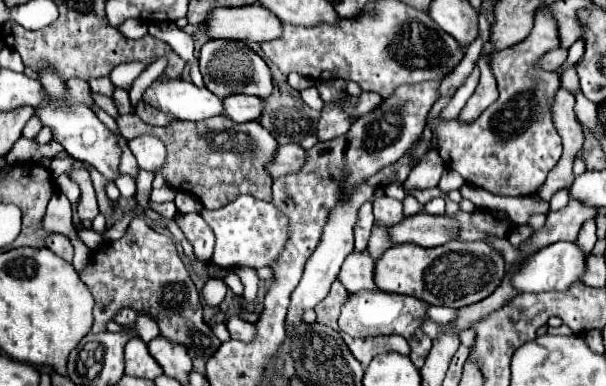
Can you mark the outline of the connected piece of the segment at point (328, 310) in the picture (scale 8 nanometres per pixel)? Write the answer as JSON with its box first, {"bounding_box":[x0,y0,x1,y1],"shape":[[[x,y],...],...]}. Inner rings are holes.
{"bounding_box":[314,280,348,330],"shape":[[[336,280],[336,282],[332,284],[330,294],[328,294],[320,304],[314,306],[316,322],[326,324],[326,326],[332,326],[334,330],[338,330],[336,320],[338,320],[338,316],[340,316],[340,306],[346,302],[346,296],[348,296],[346,288],[342,286],[340,280]]]}

